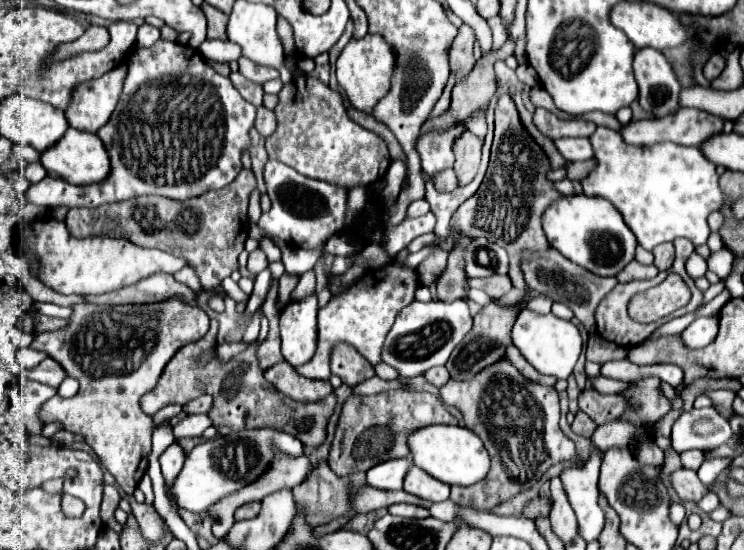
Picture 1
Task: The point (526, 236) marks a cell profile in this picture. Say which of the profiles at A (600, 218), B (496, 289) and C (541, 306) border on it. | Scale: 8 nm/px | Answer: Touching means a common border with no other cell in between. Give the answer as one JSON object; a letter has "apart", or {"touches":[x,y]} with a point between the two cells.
{"A":{"touches":[542,221]},"B":{"touches":[509,290]},"C":{"touches":[531,298]}}

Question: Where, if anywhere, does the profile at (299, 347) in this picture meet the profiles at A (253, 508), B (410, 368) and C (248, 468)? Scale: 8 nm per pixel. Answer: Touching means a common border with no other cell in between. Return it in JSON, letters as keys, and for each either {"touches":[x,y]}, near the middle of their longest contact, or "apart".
{"A":"apart","B":"apart","C":"apart"}

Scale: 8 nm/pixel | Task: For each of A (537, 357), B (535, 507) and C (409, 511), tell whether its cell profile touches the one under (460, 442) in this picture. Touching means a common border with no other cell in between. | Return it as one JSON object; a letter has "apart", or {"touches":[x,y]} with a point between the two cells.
{"A":"apart","B":"apart","C":"apart"}

